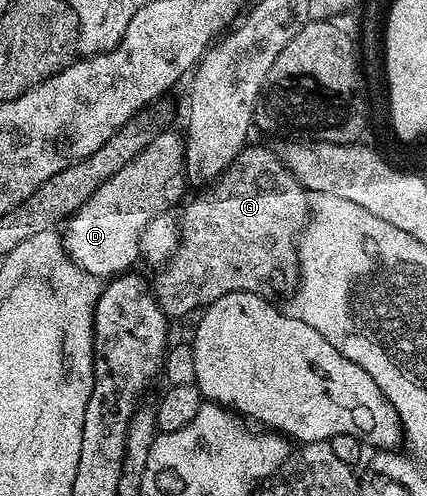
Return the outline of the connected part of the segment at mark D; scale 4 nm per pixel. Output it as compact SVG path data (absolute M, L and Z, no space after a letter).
M174 129L159 131L151 143L145 147L120 173L115 173L80 205L75 215L70 216L64 224L64 242L66 254L80 269L84 269L89 275L96 275L106 281L115 275L129 272L134 262L139 262L142 250L140 249L140 237L144 229L157 215L163 214L182 195L182 190L188 187L188 180L184 174L186 170L186 144L183 136L174 132Z

